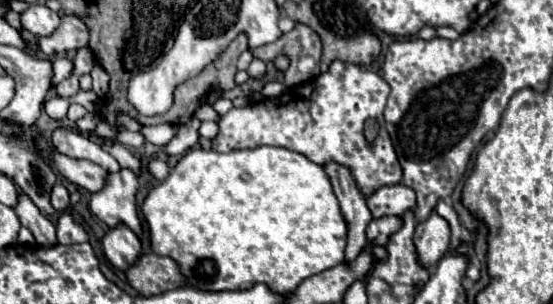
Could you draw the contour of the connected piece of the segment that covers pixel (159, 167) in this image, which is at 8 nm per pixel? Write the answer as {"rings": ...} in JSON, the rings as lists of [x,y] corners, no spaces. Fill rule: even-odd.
{"rings":[[[151,159],[151,161],[145,165],[145,169],[147,169],[157,181],[163,181],[163,179],[167,177],[167,173],[169,173],[167,163],[161,161],[161,159]]]}

